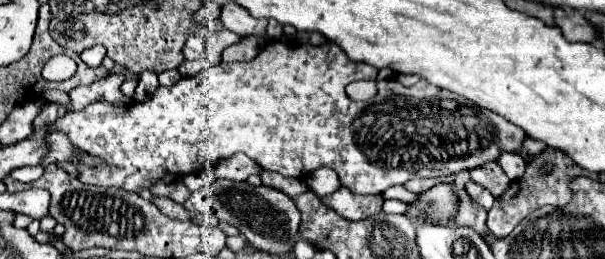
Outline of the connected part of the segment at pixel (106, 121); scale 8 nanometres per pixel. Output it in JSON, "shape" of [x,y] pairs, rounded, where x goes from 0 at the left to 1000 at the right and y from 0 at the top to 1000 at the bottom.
{"shape":[[[445,158],[438,174],[438,189],[412,243],[362,243],[362,251],[352,251],[345,266],[336,266],[332,282],[319,290],[319,297],[299,297],[289,328],[283,336],[263,336],[243,390],[236,398],[217,398],[217,405],[207,405],[207,413],[193,413],[187,398],[174,398],[174,390],[157,390],[150,398],[147,413],[134,421],[134,429],[114,429],[107,436],[104,452],[98,452],[94,467],[88,467],[88,483],[78,483],[71,498],[55,498],[55,514],[48,529],[78,529],[84,506],[101,506],[114,529],[117,560],[127,575],[127,591],[144,591],[150,606],[160,606],[170,622],[167,645],[150,645],[150,637],[140,637],[131,606],[121,606],[117,629],[124,637],[124,653],[131,660],[131,691],[134,707],[140,714],[164,714],[164,722],[197,722],[197,730],[207,730],[207,737],[220,737],[220,745],[230,745],[233,730],[246,730],[250,714],[256,714],[266,683],[273,676],[312,676],[312,668],[322,668],[322,660],[339,660],[345,645],[352,645],[359,622],[365,614],[375,614],[388,591],[405,591],[412,614],[418,614],[431,653],[441,653],[441,660],[458,660],[471,683],[501,683],[527,645],[544,645],[550,653],[557,676],[560,676],[560,699],[567,722],[580,730],[583,745],[593,745],[593,753],[610,753],[610,745],[633,745],[640,722],[650,722],[650,714],[663,714],[676,691],[689,691],[689,683],[732,683],[732,676],[749,676],[749,668],[759,668],[759,660],[769,660],[769,653],[785,653],[792,645],[795,629],[808,629],[808,622],[821,622],[825,606],[825,575],[831,583],[855,583],[858,560],[864,552],[864,537],[871,537],[871,521],[851,490],[848,475],[835,467],[828,444],[815,436],[815,429],[805,429],[805,421],[795,421],[795,413],[785,413],[782,398],[775,398],[775,382],[769,375],[759,375],[759,367],[749,367],[745,351],[736,351],[729,336],[719,336],[706,313],[693,313],[679,336],[669,336],[666,320],[660,320],[656,305],[633,305],[633,313],[623,313],[623,336],[626,336],[626,359],[610,382],[610,390],[580,390],[570,359],[570,336],[574,320],[580,313],[590,313],[590,305],[623,305],[623,259],[613,259],[607,243],[597,243],[597,236],[580,236],[570,197],[564,197],[564,181],[557,181],[554,166],[534,166],[534,174],[511,174],[511,166],[501,166],[501,174],[478,174],[478,166],[468,166],[468,158]]]}

